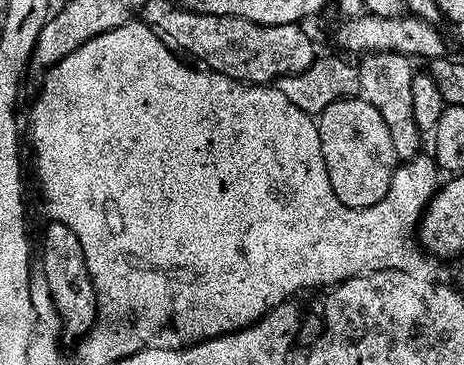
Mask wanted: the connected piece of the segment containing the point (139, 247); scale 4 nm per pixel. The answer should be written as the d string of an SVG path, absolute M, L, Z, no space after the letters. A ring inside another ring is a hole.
M132 22L109 34L93 38L88 44L60 60L44 75L48 76L43 80L39 101L31 112L31 148L35 151L35 172L39 175L39 188L51 207L50 219L69 226L69 230L77 234L81 246L85 246L87 268L93 268L91 276L107 276L111 268L117 268L115 262L123 262L121 268L127 266L125 262L135 260L135 254L147 252L143 248L153 248L155 254L163 248L161 256L173 256L173 260L177 260L179 274L185 274L185 280L181 284L185 298L179 298L181 322L191 328L190 339L199 342L204 338L218 338L232 330L248 327L276 304L290 301L290 296L302 288L311 288L314 284L335 286L350 280L352 276L404 267L403 259L407 256L407 248L416 247L423 213L441 187L441 169L436 164L434 155L420 154L412 160L400 163L393 174L389 194L377 206L350 208L337 198L333 182L329 182L329 170L325 166L318 123L297 110L297 106L293 106L293 102L289 102L289 98L285 98L285 94L281 94L278 87L245 84L242 80L234 80L219 72L200 70L190 63L182 64L179 60L182 59L167 49L165 42L157 38L152 28L142 22Z

